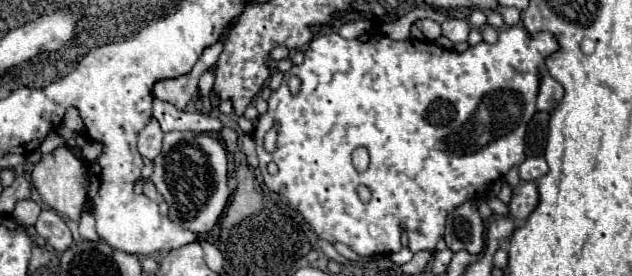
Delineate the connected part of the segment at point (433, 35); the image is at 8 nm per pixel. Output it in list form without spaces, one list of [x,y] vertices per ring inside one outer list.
[[[421,19],[417,21],[417,27],[423,31],[423,35],[429,39],[429,41],[437,41],[441,37],[441,25],[431,21],[431,19]]]

